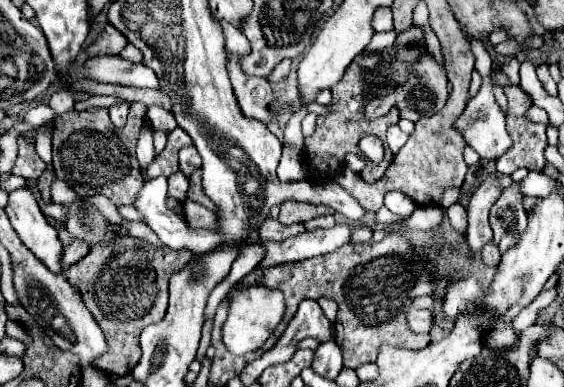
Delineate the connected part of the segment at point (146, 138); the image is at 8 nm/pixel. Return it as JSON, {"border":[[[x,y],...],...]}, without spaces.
{"border":[[[142,127],[140,137],[138,137],[138,145],[136,145],[136,157],[142,169],[146,169],[152,159],[154,159],[154,147],[152,147],[152,127]]]}

